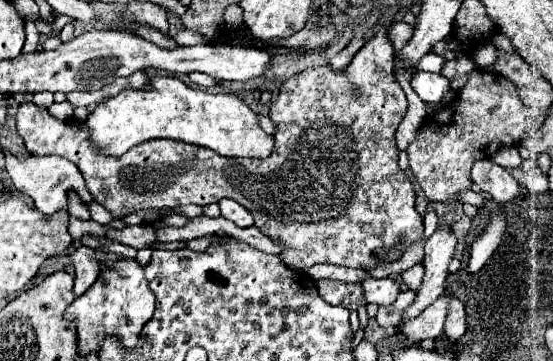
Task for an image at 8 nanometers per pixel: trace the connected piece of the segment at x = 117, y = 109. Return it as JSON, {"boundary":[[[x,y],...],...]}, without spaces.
{"boundary":[[[154,76],[150,90],[122,90],[118,96],[104,100],[98,108],[84,120],[90,132],[90,142],[102,154],[108,156],[122,156],[132,146],[142,144],[152,138],[176,138],[182,142],[198,144],[210,148],[222,156],[246,156],[246,158],[266,158],[272,152],[274,138],[266,134],[256,120],[256,114],[234,94],[210,94],[204,90],[196,90],[186,86],[176,76]]]}

